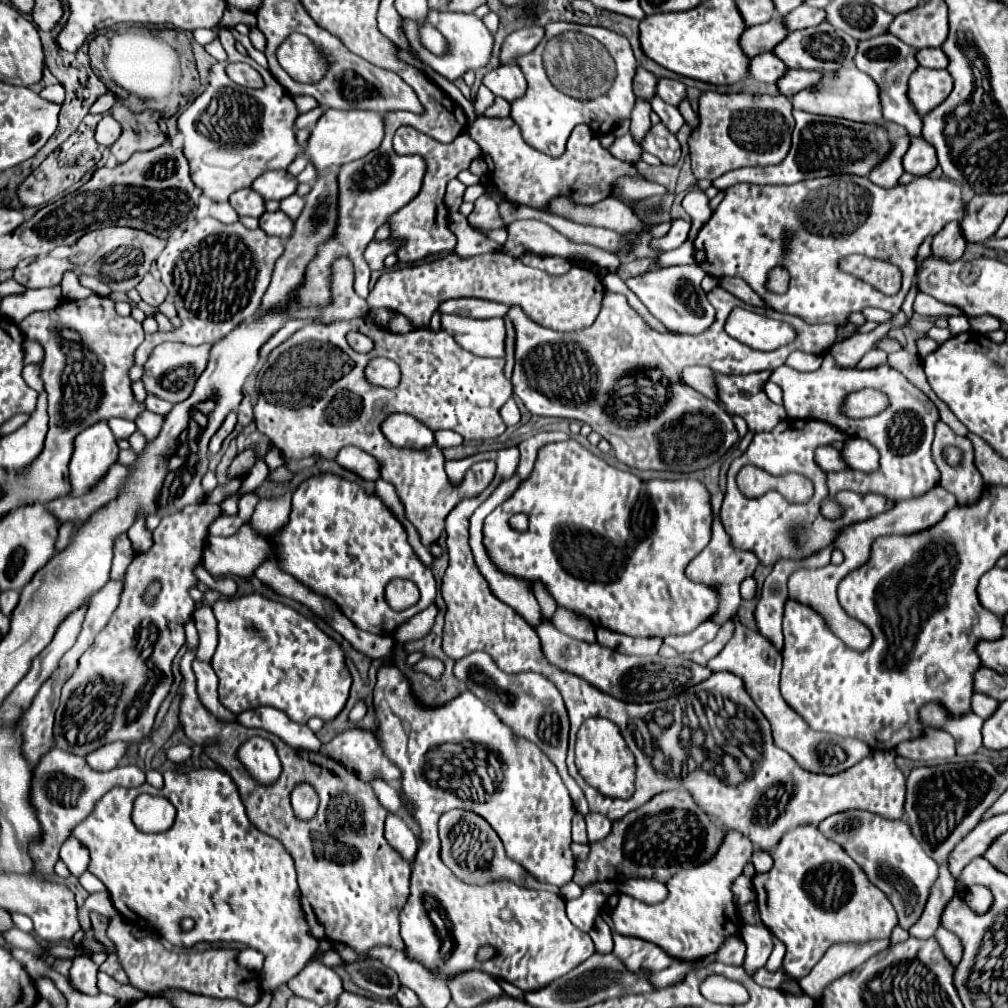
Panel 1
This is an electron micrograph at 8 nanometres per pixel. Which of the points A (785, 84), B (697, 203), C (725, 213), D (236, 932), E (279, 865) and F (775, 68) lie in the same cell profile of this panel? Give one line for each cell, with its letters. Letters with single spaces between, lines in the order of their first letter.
A
B
C
D E
F

